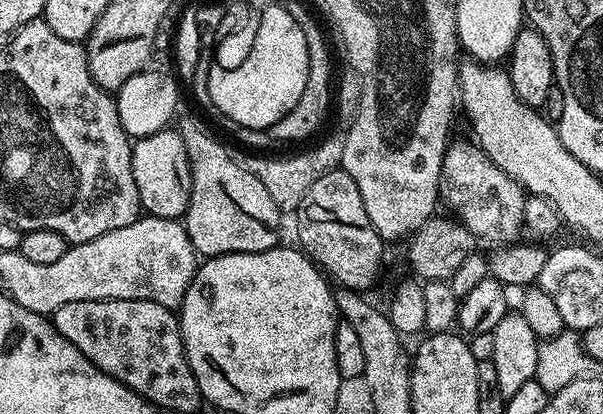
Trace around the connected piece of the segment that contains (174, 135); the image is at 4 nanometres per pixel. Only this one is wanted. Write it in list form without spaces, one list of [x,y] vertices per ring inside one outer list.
[[[166,127],[158,133],[136,138],[132,146],[131,175],[135,175],[135,187],[139,191],[142,210],[150,217],[184,218],[193,184],[187,147],[180,132],[176,128],[173,130],[173,127]]]

